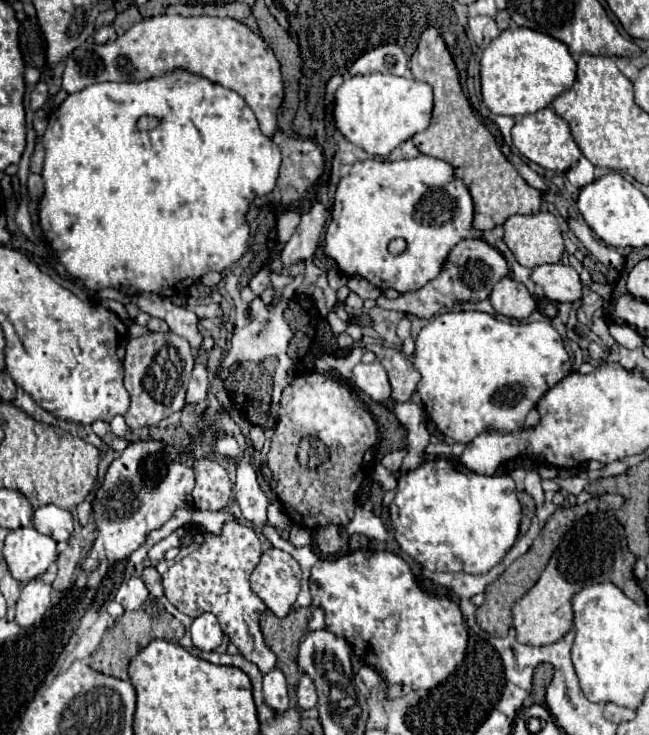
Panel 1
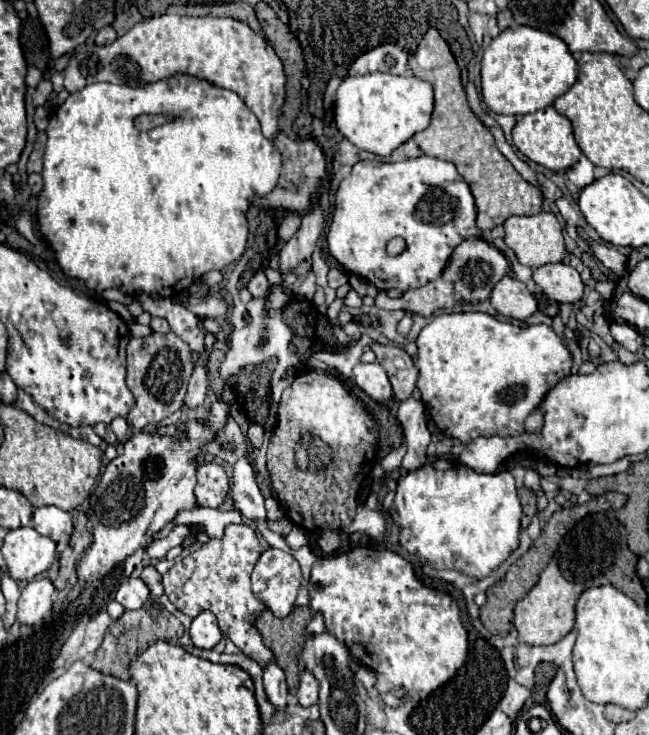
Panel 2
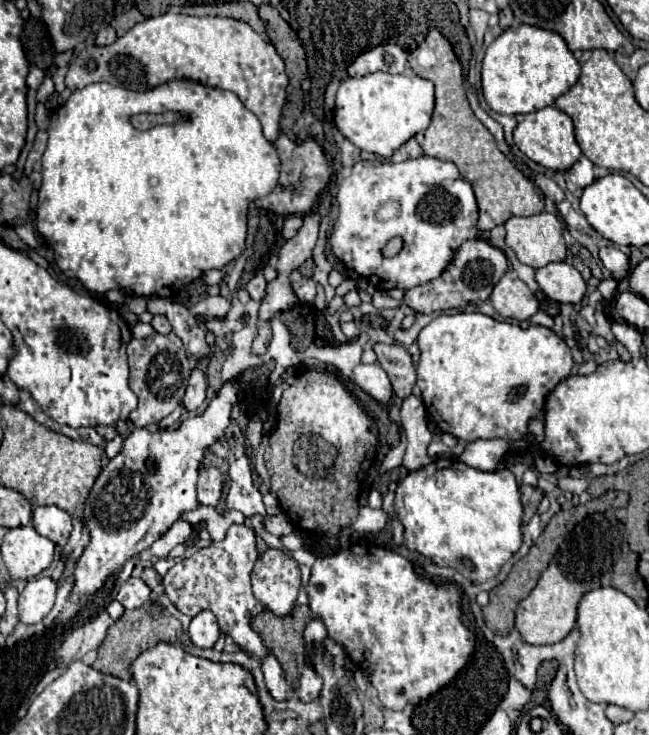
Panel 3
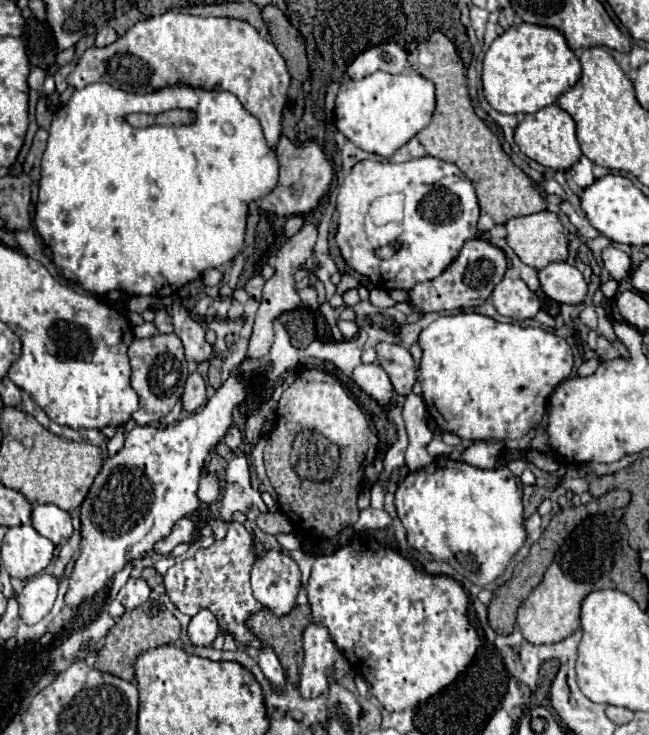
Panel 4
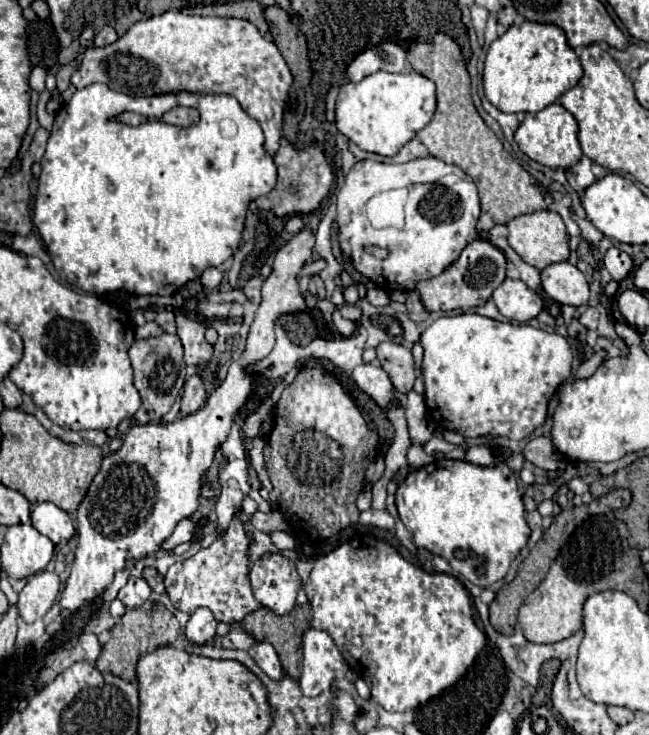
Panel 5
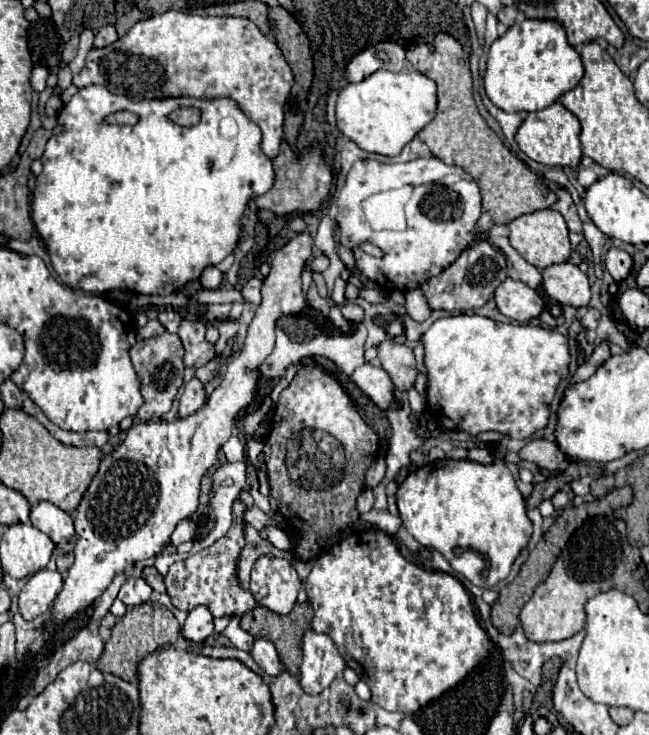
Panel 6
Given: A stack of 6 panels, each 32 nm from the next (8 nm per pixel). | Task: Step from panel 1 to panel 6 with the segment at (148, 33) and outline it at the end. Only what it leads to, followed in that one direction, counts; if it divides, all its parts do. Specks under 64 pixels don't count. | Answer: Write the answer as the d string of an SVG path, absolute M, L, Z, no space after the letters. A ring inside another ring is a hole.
M168 10L162 16L152 16L134 24L124 38L118 38L106 48L92 48L86 60L86 68L74 76L74 86L84 88L100 84L110 92L128 96L132 100L152 100L168 96L192 96L202 100L230 98L238 108L262 130L262 152L274 160L282 142L282 124L284 124L284 104L294 84L294 74L288 68L276 42L268 40L254 22L248 18L218 18L218 16L196 16L176 10Z

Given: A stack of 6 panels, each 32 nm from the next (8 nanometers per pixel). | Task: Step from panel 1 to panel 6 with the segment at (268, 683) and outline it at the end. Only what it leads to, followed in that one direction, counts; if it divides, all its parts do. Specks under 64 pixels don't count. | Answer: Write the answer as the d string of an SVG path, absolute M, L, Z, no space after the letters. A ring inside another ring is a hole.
M256 638L254 646L252 646L252 658L256 660L256 664L260 664L268 674L276 676L282 670L282 664L278 660L278 652L274 648L274 644L266 638Z

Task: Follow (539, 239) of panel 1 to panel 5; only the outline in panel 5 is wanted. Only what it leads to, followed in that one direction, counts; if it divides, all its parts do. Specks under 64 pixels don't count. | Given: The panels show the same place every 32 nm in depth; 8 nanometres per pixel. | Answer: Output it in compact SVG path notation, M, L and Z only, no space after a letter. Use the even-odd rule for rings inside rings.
M540 210L540 212L532 212L532 214L524 214L514 218L512 222L508 222L508 242L510 246L522 256L524 262L528 262L530 266L542 270L548 264L554 262L566 262L570 256L570 248L568 248L568 232L564 226L564 220L558 212L552 210Z

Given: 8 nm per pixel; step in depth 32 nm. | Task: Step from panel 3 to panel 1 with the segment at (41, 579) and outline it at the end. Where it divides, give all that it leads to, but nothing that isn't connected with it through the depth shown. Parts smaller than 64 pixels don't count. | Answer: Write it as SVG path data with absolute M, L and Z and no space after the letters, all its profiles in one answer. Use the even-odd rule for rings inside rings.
M32 580L20 592L16 604L16 622L24 628L34 626L44 618L44 614L50 608L52 608L52 586L40 580Z

